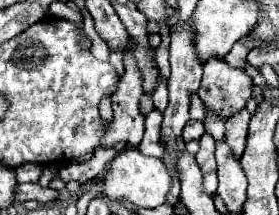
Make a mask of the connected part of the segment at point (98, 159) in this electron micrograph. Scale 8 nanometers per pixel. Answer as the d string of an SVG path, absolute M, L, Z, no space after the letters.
M101 147L93 153L93 157L89 161L83 161L81 165L79 163L71 163L67 167L63 167L59 171L59 177L69 183L69 181L79 181L79 183L89 183L97 177L103 175L107 163L117 155L117 151L113 147Z

